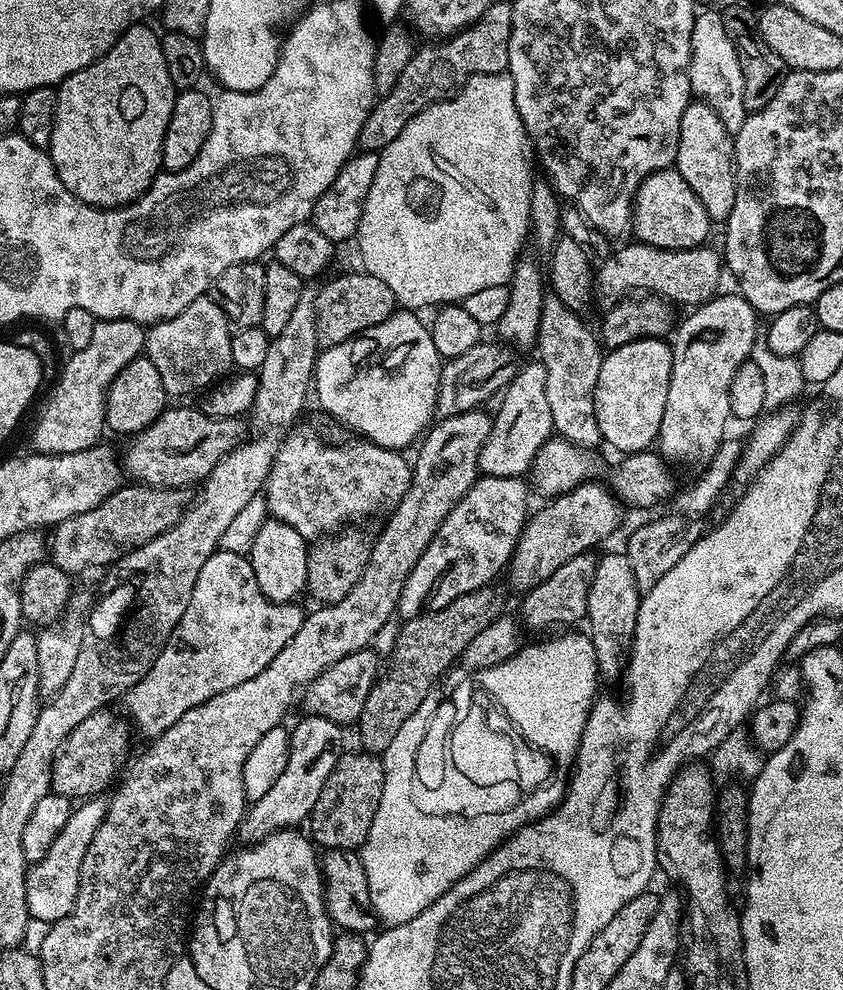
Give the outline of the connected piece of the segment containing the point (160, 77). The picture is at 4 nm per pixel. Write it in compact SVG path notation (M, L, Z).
M138 22L133 28L127 28L114 42L114 46L100 60L92 61L90 66L77 68L74 74L60 81L56 94L56 117L54 118L54 134L49 142L47 151L52 157L52 165L56 167L58 178L70 194L74 194L82 202L93 204L96 208L123 208L125 204L131 204L139 198L147 188L152 185L152 180L161 171L162 142L166 134L166 126L170 122L170 114L174 110L174 102L178 95L178 89L173 86L170 78L170 70L166 70L166 58L162 54L160 36L152 28L147 28L147 23Z

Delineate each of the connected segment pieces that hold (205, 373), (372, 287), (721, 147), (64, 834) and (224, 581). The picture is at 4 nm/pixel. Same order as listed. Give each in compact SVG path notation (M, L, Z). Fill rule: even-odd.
M211 295L199 296L182 314L174 314L174 318L159 320L151 325L146 332L146 355L150 362L158 369L158 378L162 378L162 386L169 397L188 396L191 392L203 393L221 378L227 377L233 371L230 342L233 329L224 317L224 311L216 305Z
M366 271L348 272L330 281L316 293L316 333L321 349L332 348L370 326L378 326L378 322L386 322L386 318L390 318L397 308L394 294L390 294L390 286Z
M696 98L688 103L682 114L678 154L674 165L686 178L690 190L698 194L698 202L706 206L706 214L713 222L727 221L734 210L736 197L736 146L733 133L726 130L722 118L703 100Z
M88 798L77 808L73 807L68 814L66 826L57 832L50 850L40 860L35 861L28 869L26 878L26 902L28 915L33 921L41 920L44 926L51 926L57 920L66 918L74 910L74 902L80 889L82 874L82 858L86 858L86 850L90 850L90 842L102 826L104 816L108 812L108 800L104 798Z
M217 552L206 558L206 566L198 574L198 582L194 582L194 594L190 594L190 606L186 606L186 614L174 626L166 646L158 654L152 669L129 688L122 697L122 704L128 707L127 715L131 723L140 727L140 732L147 738L161 736L186 710L214 698L214 694L222 694L241 682L250 682L254 674L262 674L270 662L274 662L274 654L298 634L306 612L299 608L300 604L276 604L262 594L258 582L254 578L252 561L247 555L239 552Z

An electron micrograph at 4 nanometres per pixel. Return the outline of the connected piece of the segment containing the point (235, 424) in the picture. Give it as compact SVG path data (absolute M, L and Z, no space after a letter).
M165 407L164 413L150 426L146 426L141 432L135 433L127 441L128 449L122 452L122 468L125 473L132 475L133 481L147 484L150 488L178 488L187 489L187 484L199 485L212 473L214 466L222 462L226 454L230 454L245 439L246 433L236 418L214 418L208 416L199 407L196 408L172 408Z

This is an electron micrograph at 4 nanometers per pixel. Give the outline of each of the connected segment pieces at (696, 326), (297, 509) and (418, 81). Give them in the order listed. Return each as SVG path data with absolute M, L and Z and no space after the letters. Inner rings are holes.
M717 294L705 304L693 307L684 321L674 328L670 391L666 393L666 410L658 437L658 451L665 460L685 460L703 465L717 452L726 439L724 431L733 419L730 406L730 384L738 366L752 355L758 343L758 313L739 294Z
M299 428L285 435L262 492L267 499L269 513L275 519L286 522L286 526L294 526L294 530L298 530L304 540L315 542L329 534L339 533L345 526L355 525L352 524L355 520L364 520L367 516L374 515L380 504L395 506L412 485L412 464L409 457L408 460L404 457L403 451L383 448L363 438L353 439L353 444L331 444L326 442L323 435L315 436L314 433Z
M497 2L482 14L482 18L478 18L469 28L464 28L455 36L424 46L428 48L417 47L405 70L398 75L394 88L385 96L379 97L368 111L366 122L360 128L359 147L365 152L379 153L381 148L394 142L394 138L402 134L410 118L414 118L431 104L456 95L471 76L505 71L508 66L511 29L511 3Z

